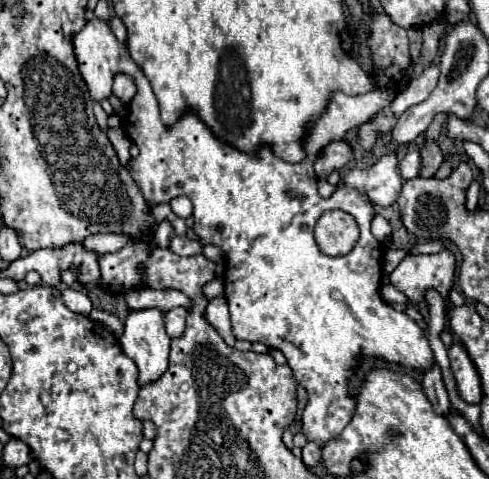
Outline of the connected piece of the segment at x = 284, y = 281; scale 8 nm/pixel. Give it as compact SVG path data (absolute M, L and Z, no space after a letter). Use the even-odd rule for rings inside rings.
M93 17L93 19L81 29L81 33L75 35L73 45L75 45L75 55L77 55L79 71L81 71L81 75L83 75L83 79L85 79L85 83L87 83L87 87L89 87L93 99L103 99L103 97L109 97L109 95L111 95L111 83L113 83L115 73L127 73L127 75L131 75L131 77L135 79L135 83L137 83L137 125L135 125L135 127L139 127L139 129L127 129L127 135L129 135L129 139L139 147L141 153L139 153L139 157L133 159L133 163L131 163L131 175L133 175L133 179L137 181L139 189L143 191L143 195L145 195L145 199L147 199L147 205L171 201L171 199L175 199L175 197L179 197L179 195L185 195L185 197L191 199L191 203L193 203L193 229L197 237L199 237L201 245L217 245L217 247L225 253L225 257L227 257L227 269L225 269L225 299L227 299L227 303L229 303L231 325L233 325L235 337L237 337L237 339L245 339L245 341L249 341L249 343L259 341L259 343L265 343L267 347L275 347L275 349L283 351L283 355L287 357L289 367L293 369L295 379L297 379L297 381L307 389L307 393L309 393L309 403L307 403L307 407L305 407L305 411L303 411L303 419L301 419L301 423L303 423L303 433L305 433L305 437L307 437L309 441L313 441L313 443L317 443L319 447L323 447L329 439L333 439L335 435L339 435L339 431L343 431L345 425L351 421L351 417L353 417L353 413L355 413L355 399L349 397L349 393L347 393L347 379L349 379L349 375L353 373L359 355L381 357L381 359L385 359L385 361L389 361L389 363L399 363L399 365L403 365L403 367L413 367L413 369L427 369L427 367L431 367L431 363L433 363L433 353L431 353L431 347L429 347L429 341L427 341L423 329L421 329L413 319L409 319L403 311L399 311L395 305L387 305L387 303L381 299L381 295L379 295L383 249L381 249L381 243L373 237L373 233L371 233L371 231L361 231L361 237L359 237L357 247L355 247L353 251L349 251L347 255L341 255L341 257L329 257L323 254L318 248L317 243L315 243L315 237L313 237L313 227L315 227L317 219L319 219L325 211L329 211L329 209L343 209L343 211L349 211L349 213L353 215L353 205L355 205L355 209L359 207L359 213L361 213L365 219L371 219L371 217L375 215L375 211L371 209L371 205L373 205L373 203L371 203L371 191L373 191L375 187L381 187L381 189L401 189L401 187L403 187L403 179L401 179L401 175L399 175L399 171L397 171L397 157L395 157L395 153L383 155L383 159L381 159L379 163L373 163L373 165L371 165L369 169L365 169L365 171L359 171L359 169L347 171L347 173L345 173L345 179L343 179L343 185L335 191L335 195L333 195L331 199L323 199L323 197L317 193L317 175L315 175L313 170L313 164L319 151L329 143L342 139L349 129L355 129L355 127L368 121L371 115L375 115L375 111L381 111L383 107L387 107L387 105L395 99L395 95L397 95L393 89L387 89L387 87L385 87L385 89L375 89L375 91L371 91L371 93L367 93L367 95L359 95L359 97L349 97L349 95L345 95L345 93L341 93L341 91L335 91L335 93L331 95L331 99L329 99L325 111L311 123L309 133L303 137L305 159L299 161L299 163L287 163L287 161L279 159L277 155L273 155L273 151L271 151L269 145L261 145L257 153L245 153L245 151L235 149L233 145L221 141L219 137L213 135L213 131L205 125L205 121L203 121L193 109L187 109L171 127L167 127L167 125L161 121L161 117L159 117L159 105L157 105L157 99L153 97L153 89L151 89L149 79L145 77L145 73L141 71L141 67L131 59L129 49L127 49L127 43L119 41L119 39L113 35L113 31L111 31L111 27L109 27L107 21L101 21L101 19Z

